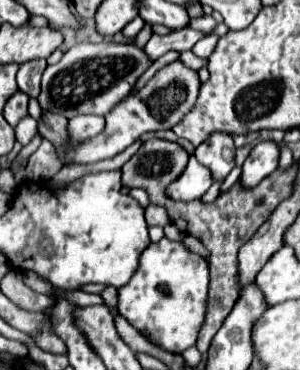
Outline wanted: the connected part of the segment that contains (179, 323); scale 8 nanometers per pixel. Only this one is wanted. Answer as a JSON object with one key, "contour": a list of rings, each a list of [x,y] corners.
{"contour":[[[161,238],[141,254],[141,268],[137,270],[137,276],[133,276],[125,288],[119,288],[119,312],[129,320],[129,324],[161,348],[181,354],[197,342],[201,316],[205,316],[207,284],[207,262],[189,252],[181,242]]]}

